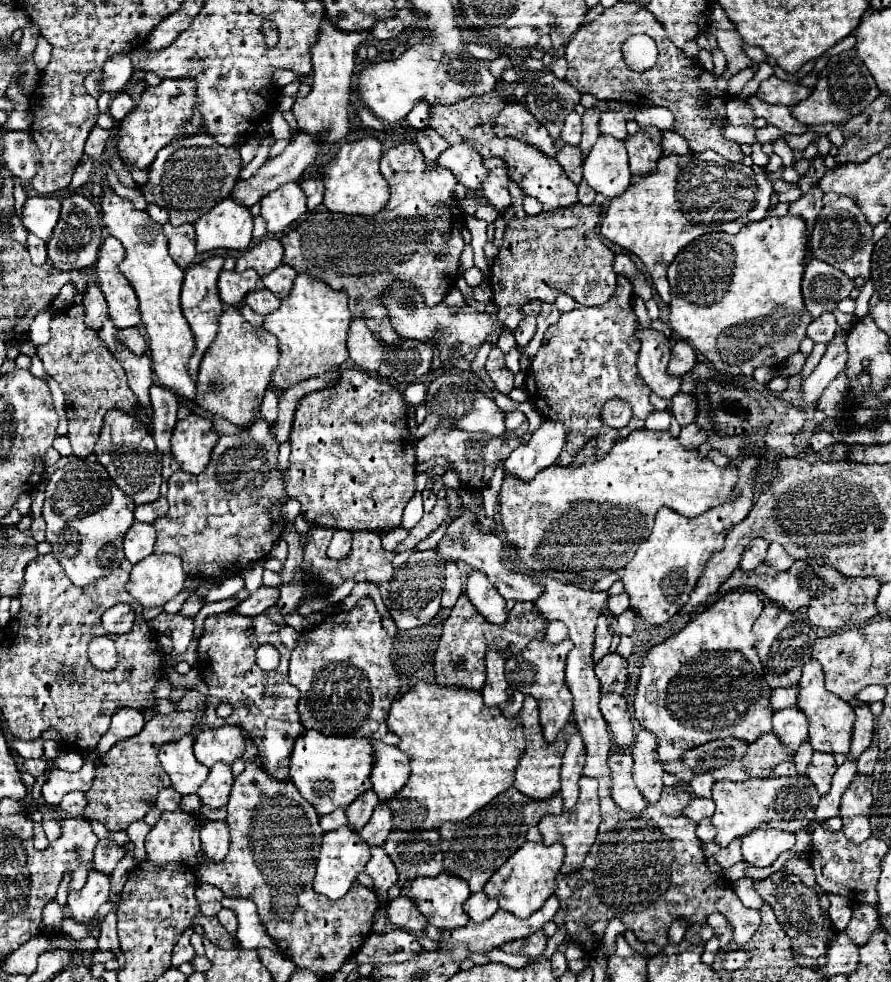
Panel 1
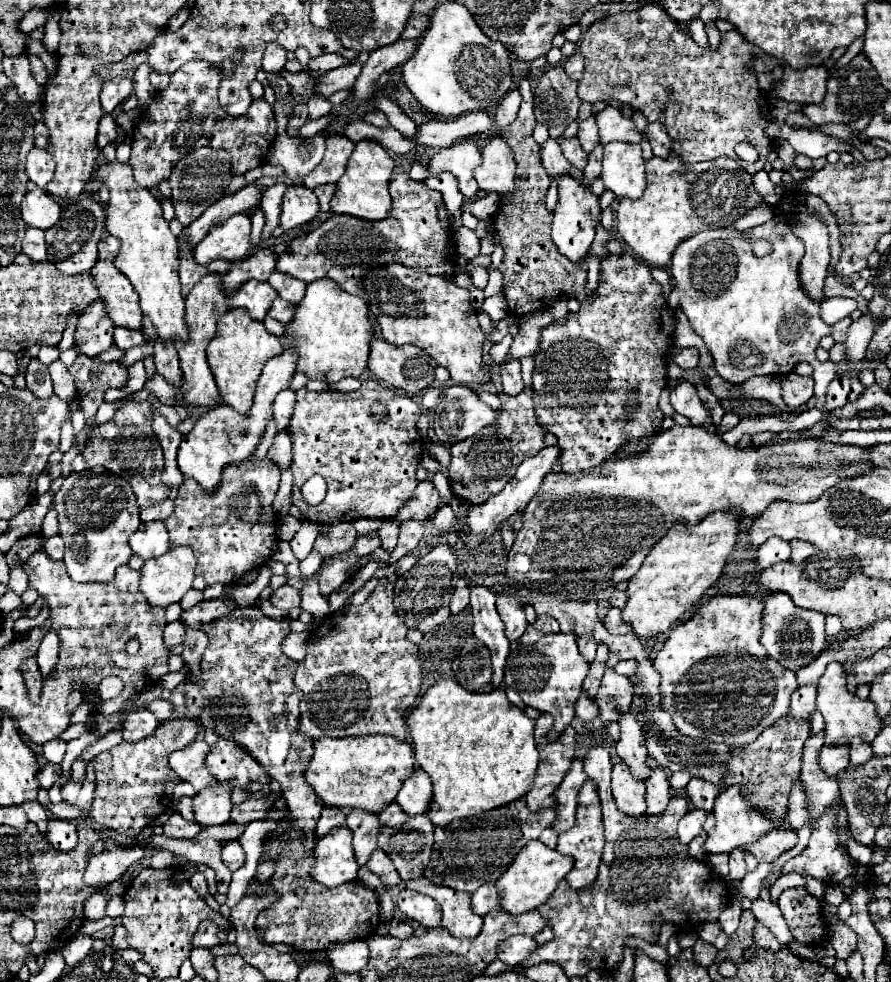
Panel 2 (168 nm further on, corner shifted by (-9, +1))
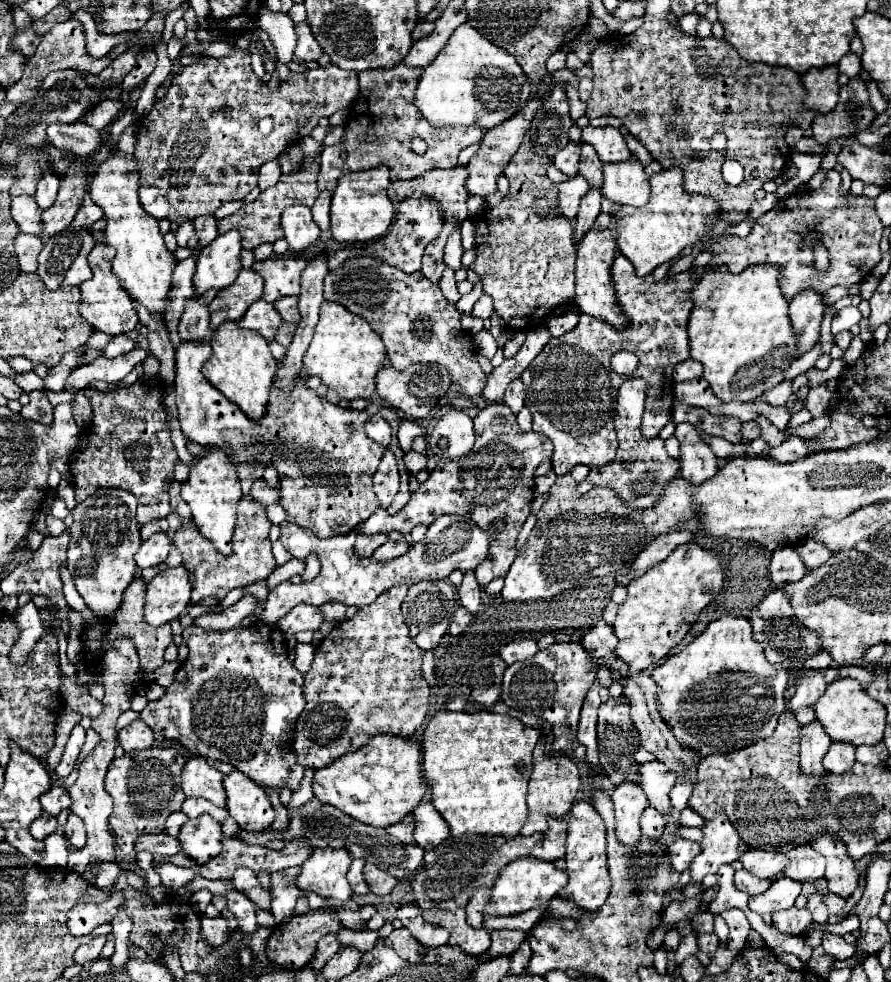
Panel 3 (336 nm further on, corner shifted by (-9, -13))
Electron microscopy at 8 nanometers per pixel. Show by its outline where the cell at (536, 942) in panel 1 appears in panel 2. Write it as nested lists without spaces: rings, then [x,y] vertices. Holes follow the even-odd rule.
[[[512,936],[512,938],[504,940],[504,942],[500,942],[498,958],[508,966],[522,964],[524,958],[528,958],[530,952],[536,950],[538,946],[540,944],[532,936]]]

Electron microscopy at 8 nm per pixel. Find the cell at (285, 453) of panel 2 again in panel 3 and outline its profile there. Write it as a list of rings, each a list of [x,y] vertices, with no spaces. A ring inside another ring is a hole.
[[[260,478],[252,484],[252,490],[250,490],[250,498],[262,506],[268,506],[268,504],[278,504],[278,498],[280,498],[280,490],[274,490],[274,488],[268,488],[268,484]]]

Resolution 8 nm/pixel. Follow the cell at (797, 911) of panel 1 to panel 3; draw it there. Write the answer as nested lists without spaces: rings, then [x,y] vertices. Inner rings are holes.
[[[788,908],[788,910],[780,910],[772,914],[772,924],[786,934],[800,934],[806,930],[806,926],[812,922],[810,910],[808,908]]]

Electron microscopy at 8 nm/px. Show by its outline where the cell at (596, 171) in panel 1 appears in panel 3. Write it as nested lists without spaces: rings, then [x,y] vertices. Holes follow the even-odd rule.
[[[636,158],[620,164],[606,164],[602,194],[616,204],[630,204],[638,208],[648,204],[650,182],[644,174],[644,166]]]

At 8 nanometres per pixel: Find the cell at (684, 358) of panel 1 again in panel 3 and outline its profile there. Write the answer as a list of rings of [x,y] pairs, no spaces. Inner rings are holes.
[[[684,360],[680,366],[674,368],[676,382],[686,382],[686,380],[692,380],[698,376],[702,376],[702,364],[696,360]]]

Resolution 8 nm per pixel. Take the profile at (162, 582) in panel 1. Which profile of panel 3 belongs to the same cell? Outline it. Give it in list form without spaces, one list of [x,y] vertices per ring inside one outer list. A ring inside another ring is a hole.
[[[184,566],[168,568],[154,576],[146,586],[144,620],[150,626],[162,626],[176,620],[190,604],[190,578]]]

